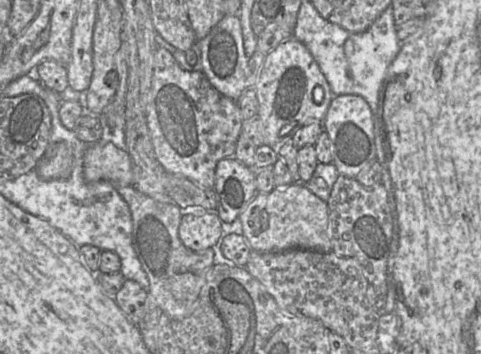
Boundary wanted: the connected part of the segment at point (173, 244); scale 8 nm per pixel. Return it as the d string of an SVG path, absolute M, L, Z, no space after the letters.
M113 185L131 213L132 243L149 281L148 294L172 322L182 321L198 303L206 273L214 265L213 248L194 252L182 243L178 234L182 214L175 203L158 202L131 185Z

